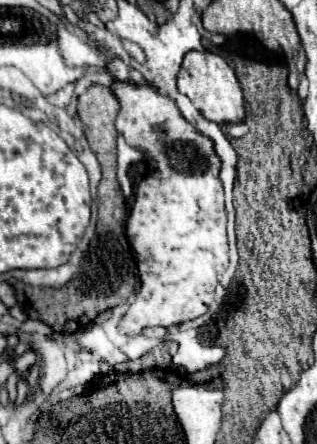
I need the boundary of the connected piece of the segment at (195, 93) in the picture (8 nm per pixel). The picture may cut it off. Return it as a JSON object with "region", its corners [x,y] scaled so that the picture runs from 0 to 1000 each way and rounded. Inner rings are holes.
{"region":[[[593,115],[580,124],[568,164],[562,164],[562,200],[593,214],[612,241],[656,268],[688,282],[700,277],[751,277],[770,273],[770,218],[757,187],[738,169],[738,155],[681,119],[662,115]]]}

